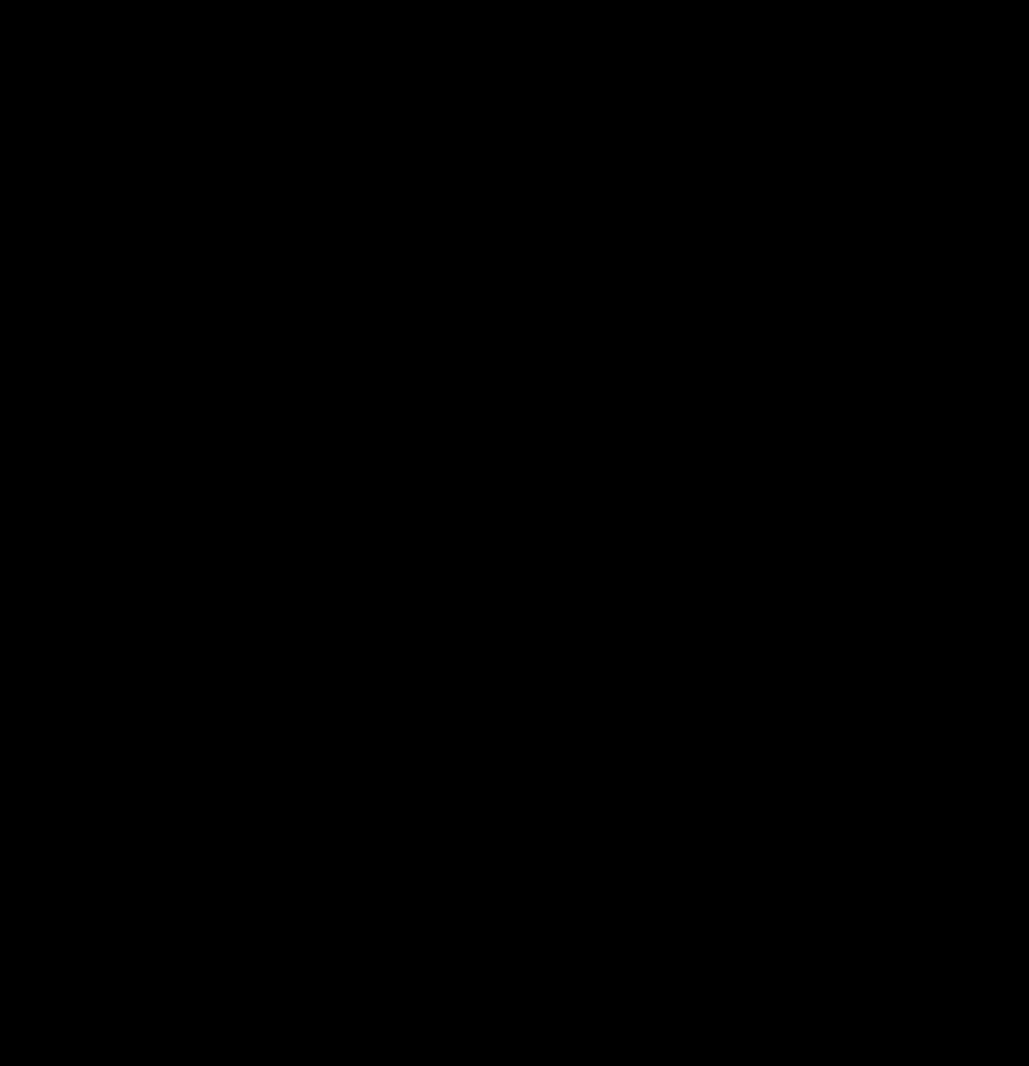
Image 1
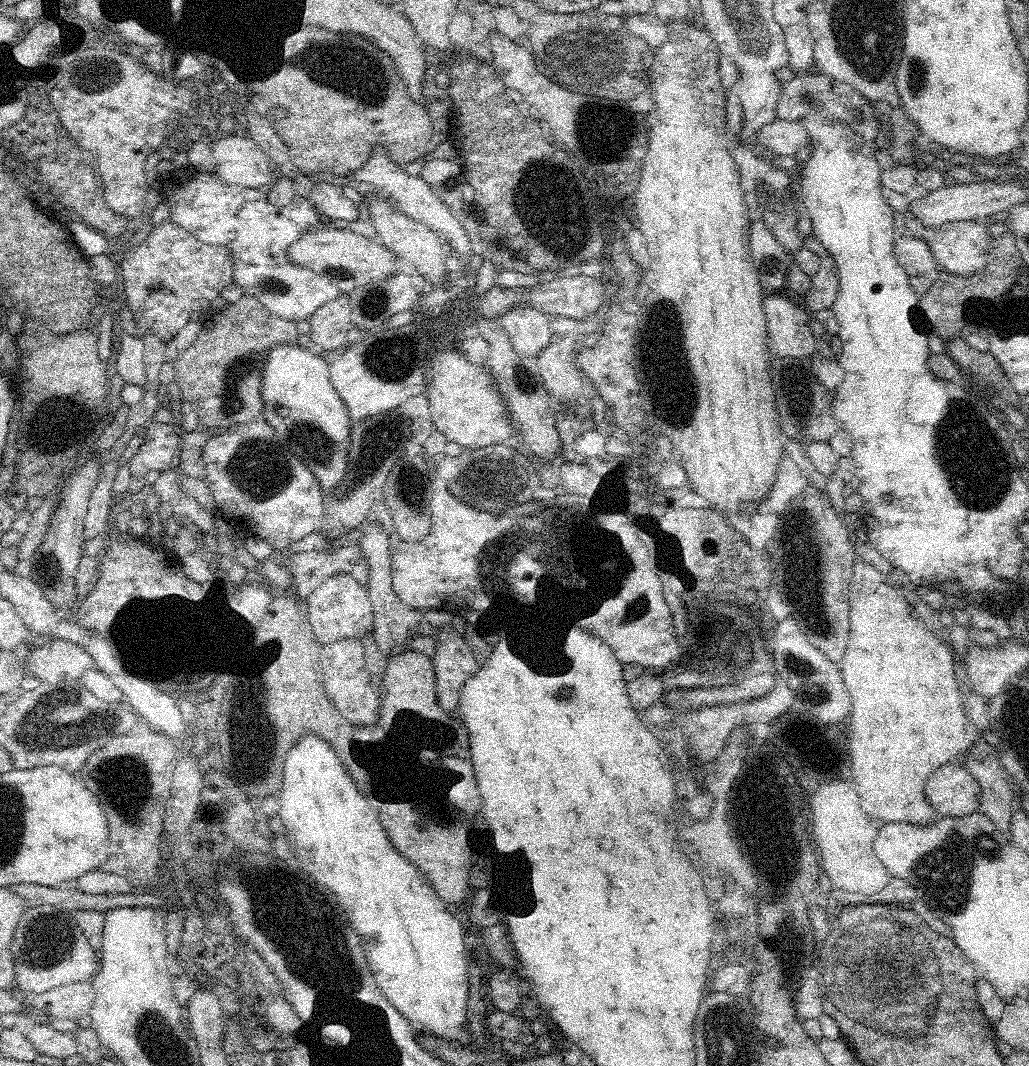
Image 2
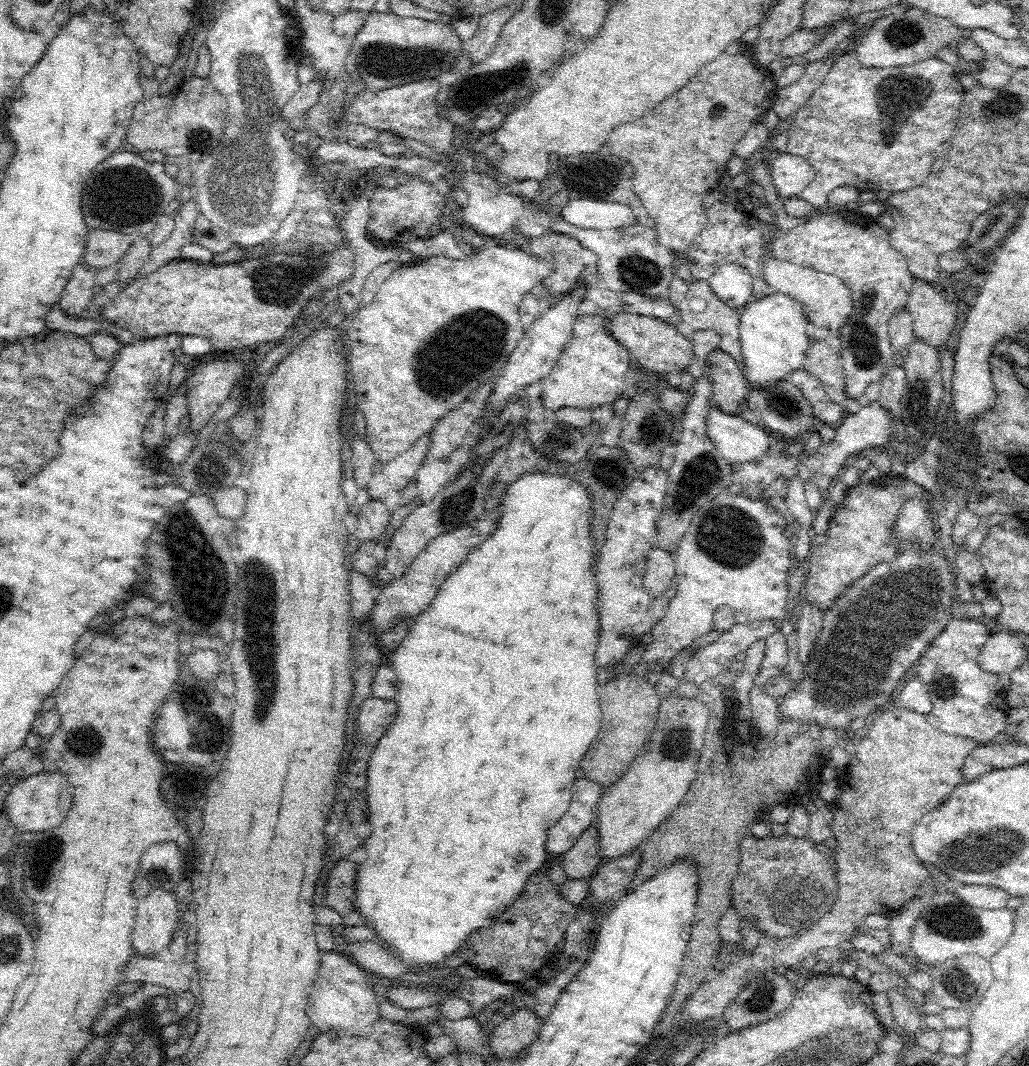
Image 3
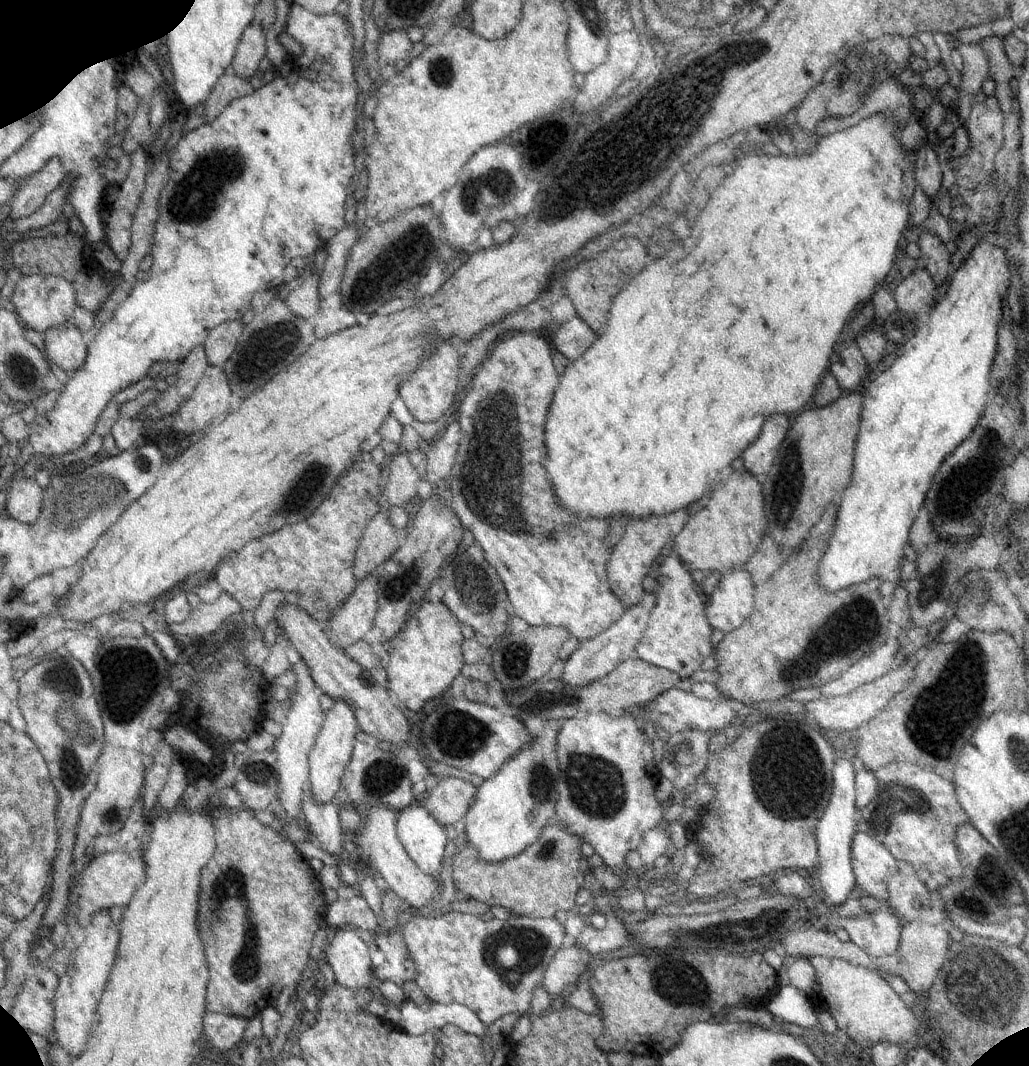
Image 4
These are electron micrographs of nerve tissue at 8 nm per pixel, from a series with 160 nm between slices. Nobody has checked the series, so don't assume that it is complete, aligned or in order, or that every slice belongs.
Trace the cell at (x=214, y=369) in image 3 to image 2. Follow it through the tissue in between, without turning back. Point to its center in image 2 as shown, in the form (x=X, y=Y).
(x=788, y=325)

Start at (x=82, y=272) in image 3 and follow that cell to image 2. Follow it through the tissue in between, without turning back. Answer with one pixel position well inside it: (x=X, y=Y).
(x=962, y=247)

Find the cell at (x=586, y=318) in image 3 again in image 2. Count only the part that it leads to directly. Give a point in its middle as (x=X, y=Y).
(x=466, y=406)

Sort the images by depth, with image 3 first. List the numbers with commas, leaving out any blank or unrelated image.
3, 4, 2

